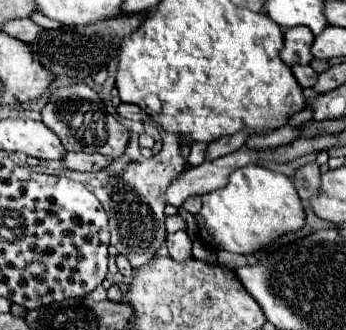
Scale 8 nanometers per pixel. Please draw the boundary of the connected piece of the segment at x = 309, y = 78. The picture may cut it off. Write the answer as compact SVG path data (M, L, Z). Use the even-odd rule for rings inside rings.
M295 65L295 67L291 67L291 71L293 71L295 79L301 83L301 87L313 87L317 81L317 73L307 65Z

